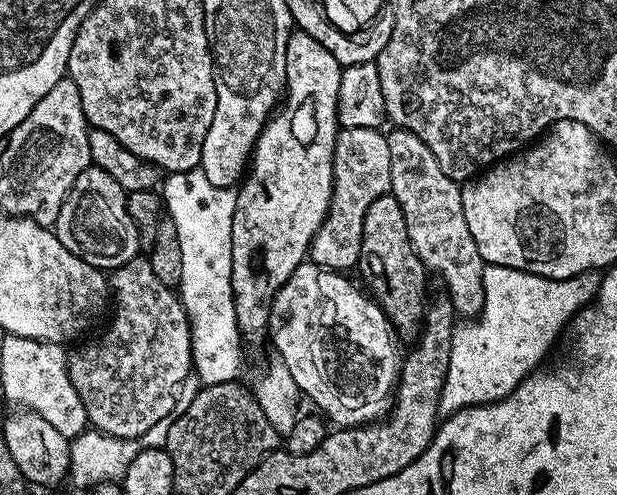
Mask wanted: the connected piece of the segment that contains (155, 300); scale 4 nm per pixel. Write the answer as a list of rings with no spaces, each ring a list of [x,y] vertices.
[[[145,256],[132,258],[118,270],[112,271],[111,296],[115,306],[117,302],[118,310],[114,312],[109,327],[102,332],[101,338],[68,355],[69,375],[71,384],[75,384],[75,392],[79,392],[83,400],[83,408],[87,408],[89,426],[94,431],[107,436],[140,440],[145,432],[158,429],[177,410],[177,398],[181,395],[183,384],[191,377],[190,321],[180,297],[170,287],[164,286],[159,276],[155,276]]]

